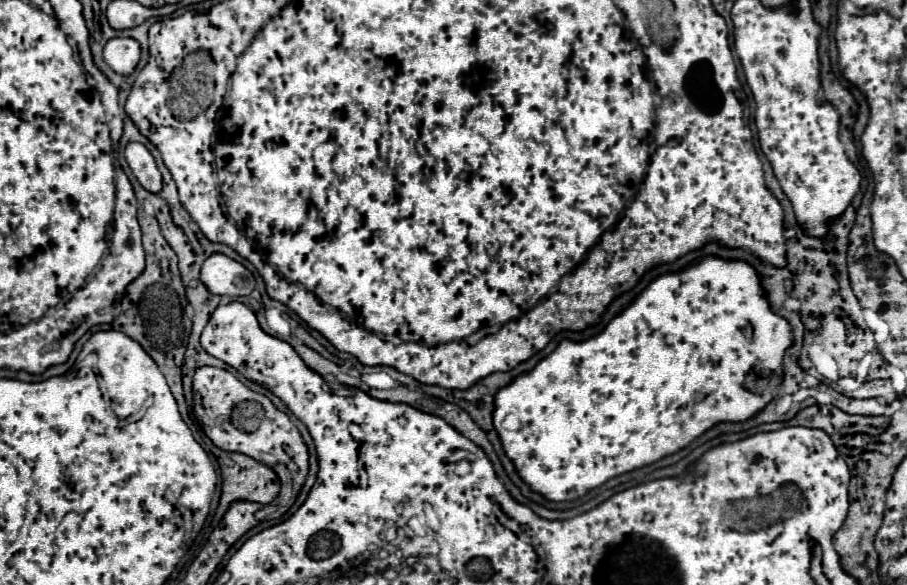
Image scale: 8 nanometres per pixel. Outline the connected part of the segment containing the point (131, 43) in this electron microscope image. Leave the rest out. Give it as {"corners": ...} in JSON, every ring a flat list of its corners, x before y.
{"corners":[[111,38,105,44,103,58,117,74,129,76,141,58,139,42,135,38]]}

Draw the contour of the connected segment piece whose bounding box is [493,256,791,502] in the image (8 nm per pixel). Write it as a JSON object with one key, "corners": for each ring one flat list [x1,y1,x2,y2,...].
{"corners":[[715,256,701,258,701,262,691,264,683,272,677,274,663,274,657,280,653,280,639,296,637,300,623,310,619,316,615,316,607,328,597,334,591,340,585,342,571,342,563,340,547,358,543,358,529,374,517,376,509,386,501,388,495,396,495,412,493,412,493,424,495,430,503,442,505,454,515,462,515,468,519,476,539,494,543,494,547,500,563,502,563,500,575,500,583,494,587,494,591,488,601,486,605,480,619,476,623,472,641,468,645,464,653,464,659,458,673,454,681,448,685,448,691,440,701,436,705,430,719,422,743,422,757,414,761,408,765,408,767,402,771,402,773,392,771,388,763,390,763,394,749,392,745,388,745,378,749,372,757,372,763,376,773,376,781,368,781,358,785,348,791,346,791,330,785,318,777,316,763,296,763,288,759,284,757,272,747,262,727,262]]}

